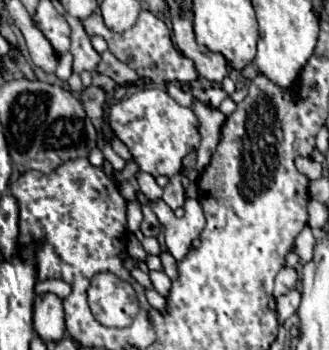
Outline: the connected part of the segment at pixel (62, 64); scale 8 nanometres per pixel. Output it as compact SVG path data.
M66 51L66 53L58 55L56 75L58 75L60 79L64 79L64 81L66 81L66 79L72 75L72 53L70 53L70 51Z

